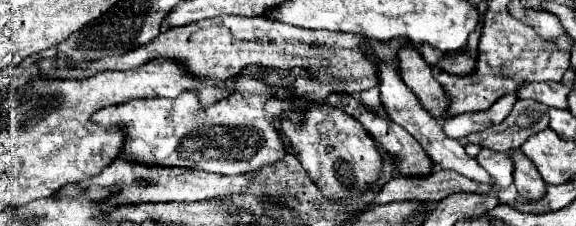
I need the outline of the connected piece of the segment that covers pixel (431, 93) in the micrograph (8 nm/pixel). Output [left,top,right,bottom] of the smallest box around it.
[399,46,449,118]

